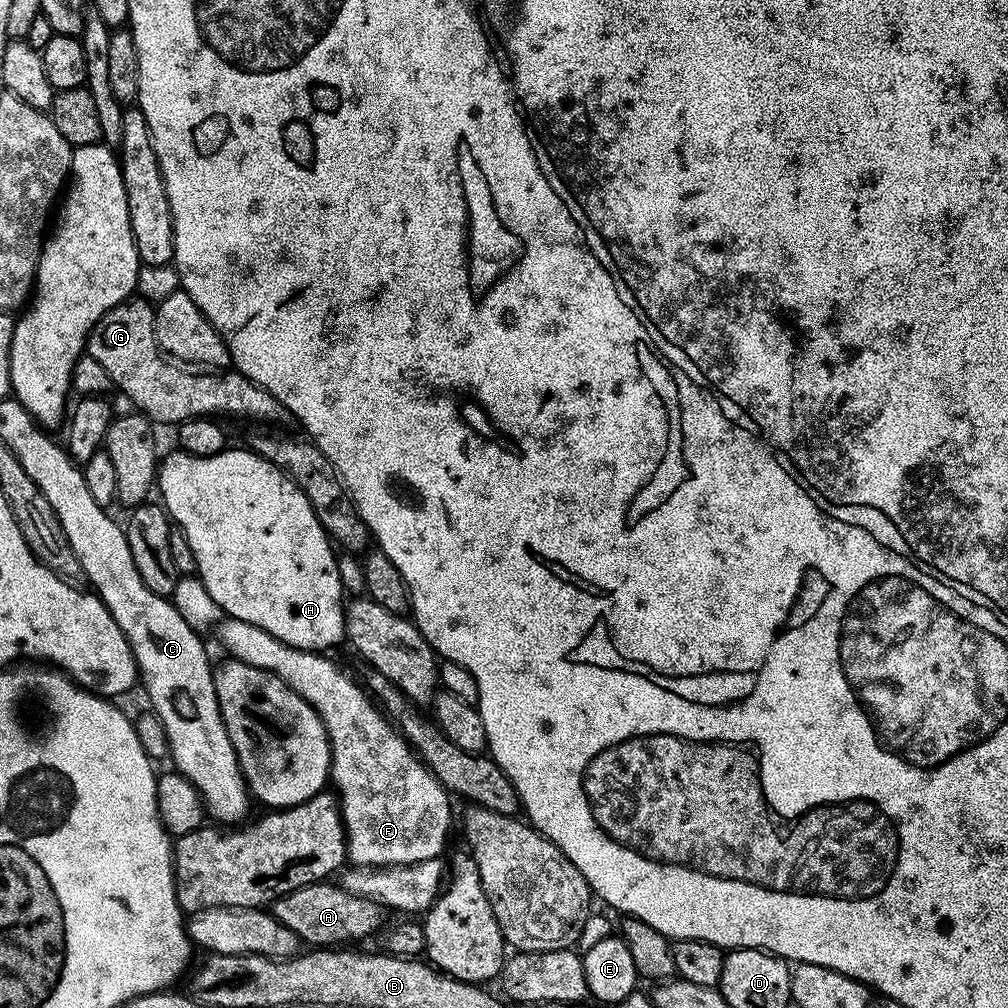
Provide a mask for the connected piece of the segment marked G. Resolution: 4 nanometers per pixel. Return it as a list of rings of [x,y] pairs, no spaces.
[[[129,298],[124,301],[124,303],[114,306],[110,311],[107,312],[97,322],[94,327],[92,327],[92,333],[88,336],[88,342],[86,345],[87,355],[90,355],[94,358],[94,362],[98,362],[98,366],[102,366],[102,370],[106,370],[106,374],[110,374],[113,385],[117,389],[121,388],[122,391],[128,395],[128,400],[132,403],[131,407],[135,411],[145,415],[149,420],[152,421],[153,425],[160,426],[160,424],[172,424],[171,426],[178,426],[183,422],[183,420],[190,420],[194,416],[207,416],[209,418],[215,417],[217,414],[215,412],[225,412],[228,416],[253,416],[256,420],[269,420],[272,424],[284,424],[289,423],[290,414],[286,410],[286,406],[282,406],[282,402],[278,402],[278,398],[274,398],[274,394],[270,394],[264,388],[260,388],[253,380],[246,379],[241,372],[235,370],[224,370],[219,374],[209,374],[207,371],[200,370],[200,372],[195,376],[195,371],[189,370],[187,367],[181,366],[179,363],[170,362],[167,355],[161,354],[158,351],[158,345],[154,339],[154,329],[156,326],[156,314],[153,308],[153,305],[149,301],[143,298]]]

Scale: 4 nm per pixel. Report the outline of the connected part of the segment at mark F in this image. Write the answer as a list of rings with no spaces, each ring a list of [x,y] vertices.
[[[224,618],[219,621],[219,628],[220,644],[228,651],[225,653],[231,659],[273,672],[320,715],[320,721],[328,732],[328,745],[332,751],[330,784],[338,793],[340,816],[344,819],[344,838],[348,841],[347,859],[353,865],[369,869],[437,859],[448,840],[448,827],[452,824],[449,793],[436,781],[434,774],[428,771],[428,767],[401,736],[396,725],[380,711],[373,697],[361,685],[361,689],[356,685],[354,677],[347,676],[334,661],[327,660],[324,657],[327,655],[319,651],[307,652],[304,648],[290,646],[274,638],[274,634],[266,634],[262,626],[254,626],[250,622]]]

